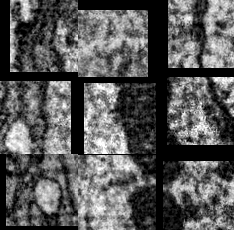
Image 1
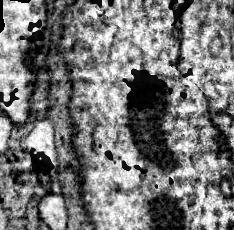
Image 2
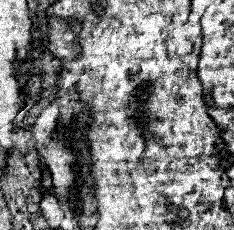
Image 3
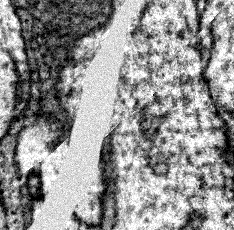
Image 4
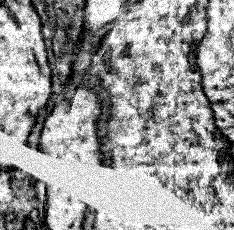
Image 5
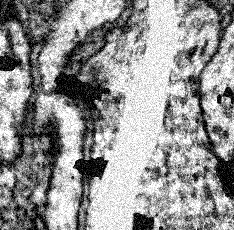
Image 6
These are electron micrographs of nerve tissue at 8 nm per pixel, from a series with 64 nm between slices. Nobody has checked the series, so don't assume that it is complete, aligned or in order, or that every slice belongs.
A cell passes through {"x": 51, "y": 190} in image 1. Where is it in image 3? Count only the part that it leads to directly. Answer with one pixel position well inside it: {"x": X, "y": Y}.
{"x": 52, "y": 210}

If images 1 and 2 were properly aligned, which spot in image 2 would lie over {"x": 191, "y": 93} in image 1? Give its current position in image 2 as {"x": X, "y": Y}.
{"x": 192, "y": 109}

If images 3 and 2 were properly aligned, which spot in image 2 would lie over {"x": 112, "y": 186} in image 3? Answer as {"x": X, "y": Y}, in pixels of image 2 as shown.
{"x": 115, "y": 198}

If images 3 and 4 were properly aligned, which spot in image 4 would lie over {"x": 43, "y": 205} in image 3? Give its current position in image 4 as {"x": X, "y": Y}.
{"x": 32, "y": 196}

